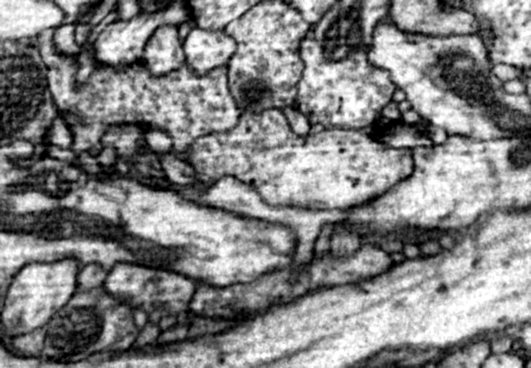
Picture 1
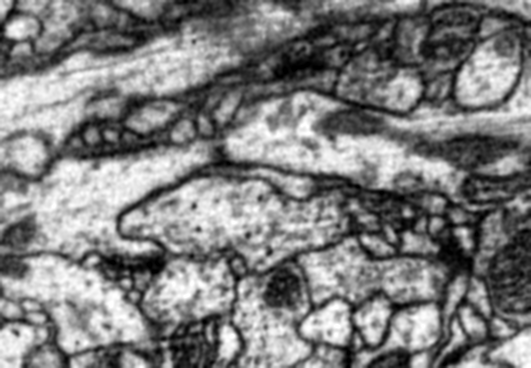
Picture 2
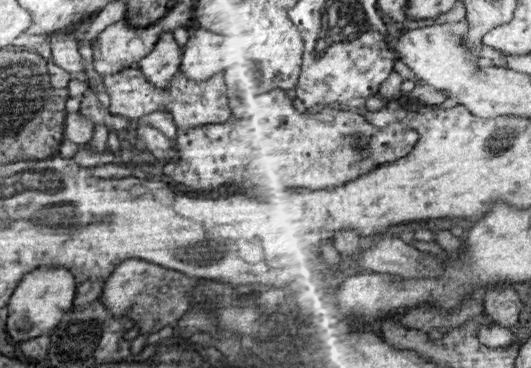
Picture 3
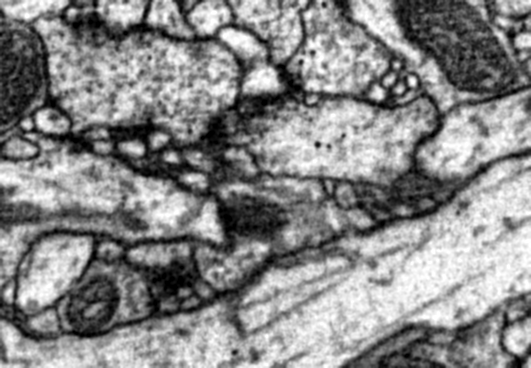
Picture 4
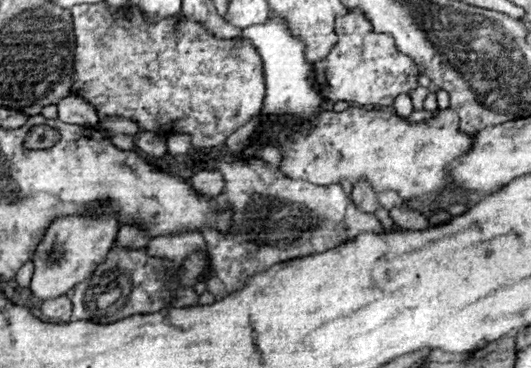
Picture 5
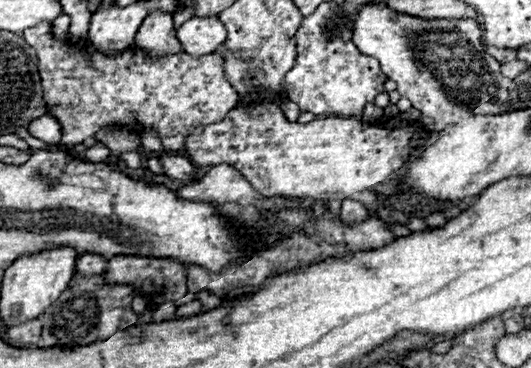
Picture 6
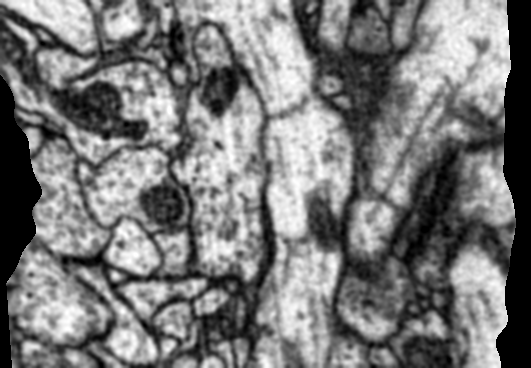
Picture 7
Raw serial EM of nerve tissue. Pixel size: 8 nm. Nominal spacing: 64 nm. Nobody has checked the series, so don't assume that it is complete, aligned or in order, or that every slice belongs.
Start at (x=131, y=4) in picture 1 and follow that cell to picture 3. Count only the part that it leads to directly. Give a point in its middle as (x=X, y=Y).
(x=116, y=12)

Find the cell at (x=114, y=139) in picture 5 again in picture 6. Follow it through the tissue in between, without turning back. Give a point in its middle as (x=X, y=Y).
(x=99, y=153)

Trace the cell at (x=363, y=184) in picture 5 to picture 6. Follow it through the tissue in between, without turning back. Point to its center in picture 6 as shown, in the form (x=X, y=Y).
(x=351, y=212)

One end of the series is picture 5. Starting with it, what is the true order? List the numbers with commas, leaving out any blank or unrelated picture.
5, 4, 6, 1, 2, 3, 7

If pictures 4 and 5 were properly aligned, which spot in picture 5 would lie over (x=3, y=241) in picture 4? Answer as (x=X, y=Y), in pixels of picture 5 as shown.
(x=22, y=228)

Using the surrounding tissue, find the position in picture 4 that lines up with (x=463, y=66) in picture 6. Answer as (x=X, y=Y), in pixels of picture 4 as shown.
(x=469, y=42)

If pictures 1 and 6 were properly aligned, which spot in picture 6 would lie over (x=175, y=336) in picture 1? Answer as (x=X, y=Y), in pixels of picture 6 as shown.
(x=187, y=318)

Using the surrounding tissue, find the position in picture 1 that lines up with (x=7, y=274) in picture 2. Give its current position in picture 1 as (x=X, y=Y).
(x=527, y=121)

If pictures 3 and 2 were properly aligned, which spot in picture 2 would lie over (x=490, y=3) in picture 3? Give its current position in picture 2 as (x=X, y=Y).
(x=44, y=365)

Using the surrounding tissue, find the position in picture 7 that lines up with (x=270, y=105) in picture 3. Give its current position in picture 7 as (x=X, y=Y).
(x=185, y=175)

